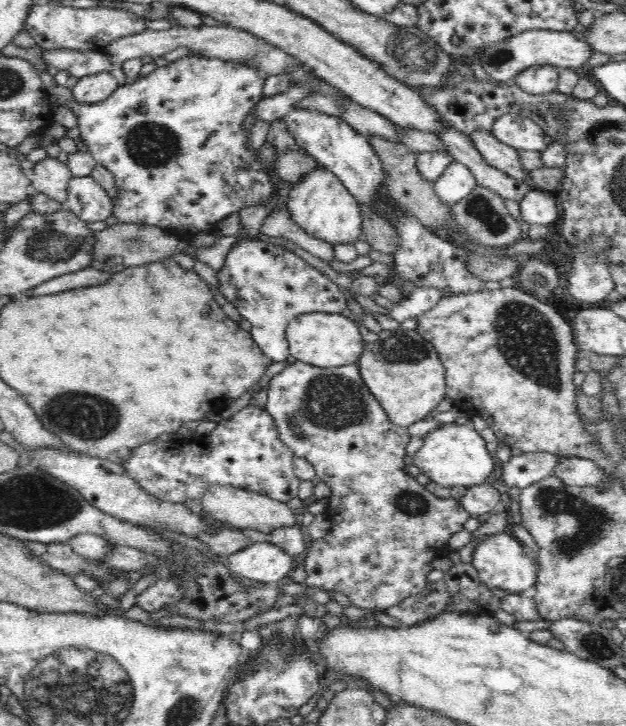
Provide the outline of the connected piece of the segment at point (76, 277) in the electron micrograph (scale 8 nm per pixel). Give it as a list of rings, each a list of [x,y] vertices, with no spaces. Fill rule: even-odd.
[[[92,266],[79,270],[78,272],[71,272],[67,275],[56,277],[55,279],[47,280],[41,285],[32,287],[24,291],[28,297],[37,297],[40,295],[54,294],[62,292],[62,290],[70,290],[70,288],[82,288],[85,286],[92,286],[98,283],[106,282],[111,277],[108,272],[102,272]]]

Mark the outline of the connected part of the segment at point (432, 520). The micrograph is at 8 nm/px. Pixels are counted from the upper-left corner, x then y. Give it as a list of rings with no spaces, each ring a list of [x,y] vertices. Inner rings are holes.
[[[296,359],[292,364],[288,363],[280,373],[274,375],[266,386],[268,391],[265,408],[272,416],[272,419],[274,419],[274,423],[276,423],[276,430],[278,435],[280,435],[280,439],[284,441],[287,447],[292,449],[293,456],[308,460],[315,468],[315,473],[321,482],[325,482],[331,488],[331,493],[327,500],[328,506],[325,511],[332,520],[331,528],[324,538],[309,543],[306,552],[300,559],[305,566],[306,578],[304,585],[331,592],[340,592],[348,596],[352,605],[361,609],[380,612],[400,604],[408,596],[420,593],[428,584],[428,575],[432,570],[435,570],[432,567],[432,561],[439,556],[444,546],[448,545],[450,538],[464,528],[465,522],[471,517],[471,514],[466,512],[454,498],[440,498],[436,496],[427,488],[424,488],[424,485],[420,485],[416,478],[407,473],[404,468],[404,456],[406,456],[406,445],[411,437],[407,427],[390,422],[382,405],[364,384],[357,364],[324,368]]]

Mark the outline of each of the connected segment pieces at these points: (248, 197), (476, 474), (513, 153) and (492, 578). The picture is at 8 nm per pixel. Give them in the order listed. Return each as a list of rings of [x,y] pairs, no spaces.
[[[190,54],[170,62],[160,68],[156,67],[147,77],[141,77],[134,84],[125,84],[107,99],[95,104],[85,104],[72,100],[66,104],[65,108],[74,111],[77,116],[77,127],[80,129],[80,139],[86,145],[87,151],[95,158],[98,164],[101,164],[114,174],[115,184],[118,190],[118,196],[114,199],[112,216],[115,216],[120,223],[138,223],[157,226],[168,232],[176,233],[179,238],[192,240],[193,237],[202,233],[212,232],[215,224],[233,213],[239,213],[242,208],[258,206],[262,202],[270,202],[277,196],[278,190],[270,182],[268,173],[264,170],[262,161],[256,153],[246,149],[248,131],[242,129],[242,124],[246,115],[250,114],[251,109],[263,99],[263,84],[266,77],[257,69],[250,68],[240,61],[224,61],[218,58],[208,58],[200,55]]]
[[[444,423],[433,432],[422,437],[422,447],[413,456],[420,472],[440,486],[471,487],[484,483],[494,470],[493,456],[490,455],[484,439],[472,427],[458,423]]]
[[[482,129],[470,136],[476,149],[490,166],[505,172],[510,178],[529,182],[530,176],[520,162],[518,151],[498,141],[491,131]]]
[[[505,531],[481,539],[476,545],[472,566],[476,568],[480,581],[484,582],[488,589],[498,588],[500,591],[520,595],[533,591],[537,582],[538,567],[534,555],[530,554],[513,534]]]

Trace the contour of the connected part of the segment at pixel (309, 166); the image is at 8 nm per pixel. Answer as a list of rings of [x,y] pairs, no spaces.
[[[284,152],[274,158],[274,174],[291,186],[301,179],[302,175],[312,172],[318,165],[317,160],[305,152]]]

